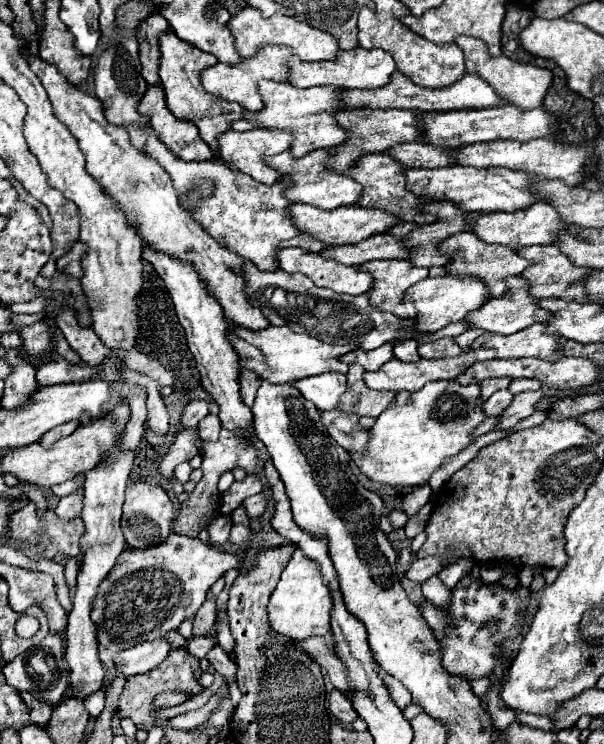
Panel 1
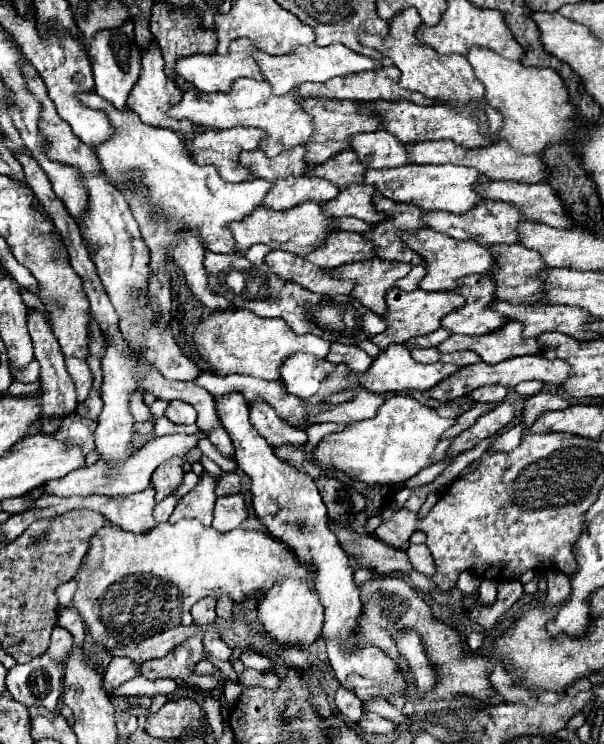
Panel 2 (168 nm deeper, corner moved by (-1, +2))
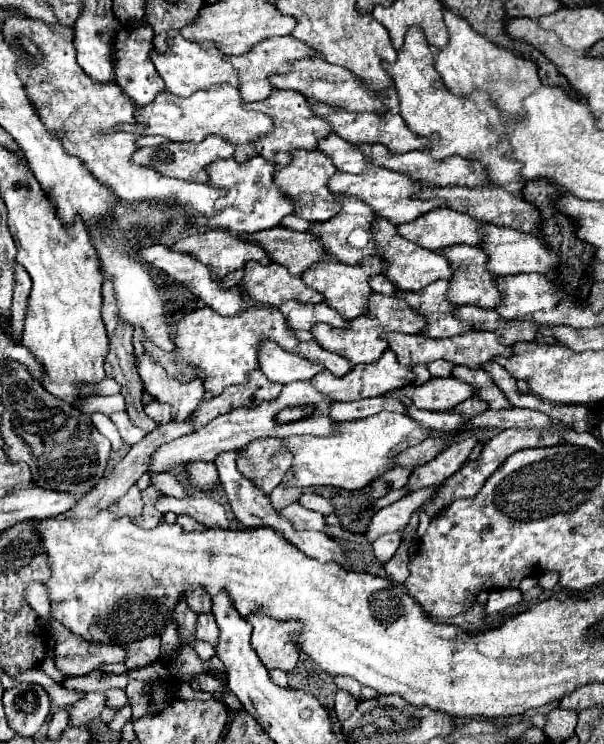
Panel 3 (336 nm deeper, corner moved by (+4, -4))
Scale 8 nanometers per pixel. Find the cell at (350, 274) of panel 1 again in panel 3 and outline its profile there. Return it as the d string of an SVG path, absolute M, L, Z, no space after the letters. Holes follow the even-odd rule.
M244 264L244 276L240 286L244 298L276 308L288 300L304 304L320 304L324 300L316 290L304 286L304 282L298 276L292 276L280 264Z

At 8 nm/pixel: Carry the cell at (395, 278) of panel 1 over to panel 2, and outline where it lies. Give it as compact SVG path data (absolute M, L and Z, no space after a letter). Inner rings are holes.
M381 258L351 262L333 270L333 276L355 280L357 286L353 288L353 298L359 298L369 310L379 316L387 314L385 294L395 286L395 282L411 272L411 264L403 262L387 262Z

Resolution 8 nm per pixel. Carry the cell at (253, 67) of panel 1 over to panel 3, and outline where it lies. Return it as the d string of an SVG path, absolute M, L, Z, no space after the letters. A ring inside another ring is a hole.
M176 36L172 40L168 40L168 50L166 52L156 52L152 50L150 58L158 70L158 74L162 76L164 84L166 84L166 90L176 94L176 96L190 96L192 92L200 90L200 88L210 88L212 84L230 84L234 88L238 88L238 76L236 76L236 70L224 62L222 58L224 54L214 46L214 44L208 44L208 42L190 42L182 36Z

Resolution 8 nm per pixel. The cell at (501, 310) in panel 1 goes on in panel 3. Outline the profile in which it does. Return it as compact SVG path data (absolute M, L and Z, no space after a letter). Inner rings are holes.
M436 280L422 288L420 292L400 292L396 290L396 296L406 300L406 304L420 312L420 316L426 320L426 326L422 334L432 338L450 338L458 336L460 332L472 330L470 324L456 320L454 316L454 304L446 300L448 280Z

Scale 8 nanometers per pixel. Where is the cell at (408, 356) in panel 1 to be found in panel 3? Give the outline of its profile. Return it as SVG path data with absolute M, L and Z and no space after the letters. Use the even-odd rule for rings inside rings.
M438 360L438 362L428 364L428 370L430 370L432 376L446 376L446 378L450 378L452 376L452 368L454 366L450 362L444 362L444 360Z

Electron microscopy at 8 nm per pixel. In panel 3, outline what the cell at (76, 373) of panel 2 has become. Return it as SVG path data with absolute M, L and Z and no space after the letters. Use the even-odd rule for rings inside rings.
M92 414L90 418L92 418L96 430L98 430L100 434L104 434L104 436L112 442L112 450L118 452L118 450L124 446L124 442L122 442L122 438L120 438L118 428L114 426L114 422L112 422L108 416L104 416L104 414Z

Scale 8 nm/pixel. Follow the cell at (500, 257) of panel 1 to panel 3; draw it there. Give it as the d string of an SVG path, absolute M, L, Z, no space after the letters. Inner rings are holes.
M376 216L374 218L374 224L372 224L372 230L374 230L374 240L376 240L376 250L378 250L378 258L384 260L388 266L384 268L384 276L390 278L390 282L400 290L422 290L424 286L428 286L430 282L438 280L438 278L444 278L444 280L450 280L452 276L452 266L448 264L448 260L444 260L444 256L440 252L432 252L432 250L426 250L418 244L412 244L410 240L404 240L402 236L398 236L396 226L390 224L388 220Z

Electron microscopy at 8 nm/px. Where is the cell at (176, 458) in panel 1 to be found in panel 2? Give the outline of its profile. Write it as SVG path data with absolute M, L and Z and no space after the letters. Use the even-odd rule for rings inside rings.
M175 456L175 458L165 460L165 462L153 472L151 482L153 482L153 488L157 490L157 502L161 502L165 496L173 494L173 492L181 486L183 474L185 474L185 470L183 470L183 464L185 464L185 462L187 462L187 460L185 460L183 456Z

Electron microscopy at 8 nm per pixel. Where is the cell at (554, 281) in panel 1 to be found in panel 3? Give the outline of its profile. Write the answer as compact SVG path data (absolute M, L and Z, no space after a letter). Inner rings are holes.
M448 246L440 254L454 266L450 278L448 300L456 306L474 304L480 308L496 308L500 304L500 292L496 278L486 270L488 256L476 246Z

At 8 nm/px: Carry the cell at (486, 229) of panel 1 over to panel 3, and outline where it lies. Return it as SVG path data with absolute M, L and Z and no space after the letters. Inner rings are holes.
M434 208L432 212L418 216L416 220L412 220L408 224L398 224L396 232L400 236L404 236L406 240L422 246L422 248L432 246L432 250L442 250L442 248L452 246L452 244L478 246L480 244L480 234L478 234L480 228L482 228L480 222L472 220L472 216L468 216L468 214L460 214L460 212L454 212L454 210L448 210L448 208Z

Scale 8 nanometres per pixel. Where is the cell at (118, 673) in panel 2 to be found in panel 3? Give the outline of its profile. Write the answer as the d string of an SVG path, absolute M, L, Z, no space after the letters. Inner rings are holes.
M90 692L86 694L80 702L76 702L68 716L70 716L70 726L74 728L86 728L90 722L94 722L100 712L104 710L104 702L106 702L106 696L102 692Z

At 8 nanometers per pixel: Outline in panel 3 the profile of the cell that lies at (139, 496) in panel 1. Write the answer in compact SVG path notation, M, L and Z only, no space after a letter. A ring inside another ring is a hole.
M132 486L114 506L118 516L138 516L142 512L142 498L138 486Z

